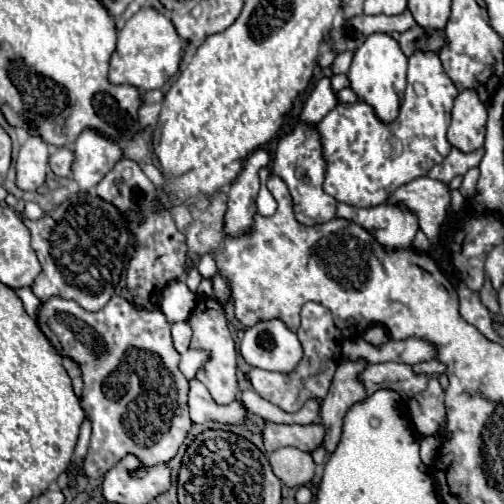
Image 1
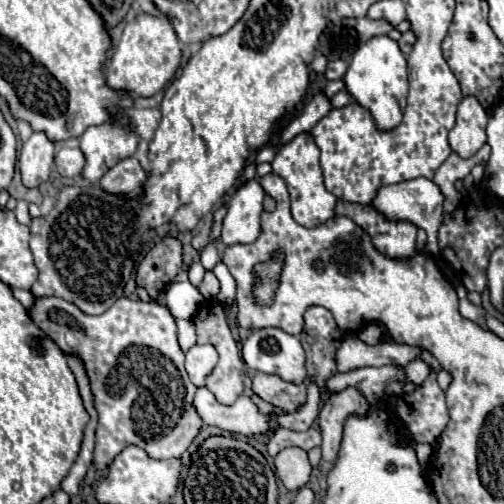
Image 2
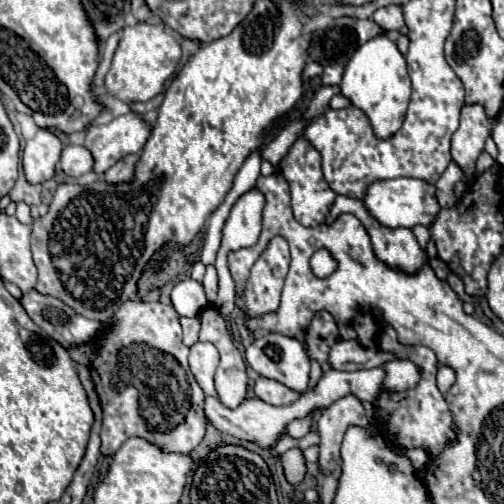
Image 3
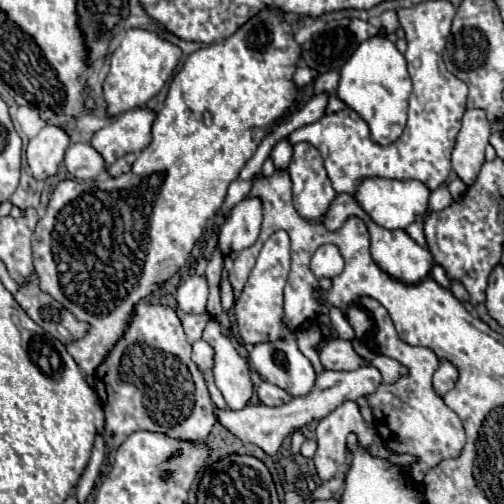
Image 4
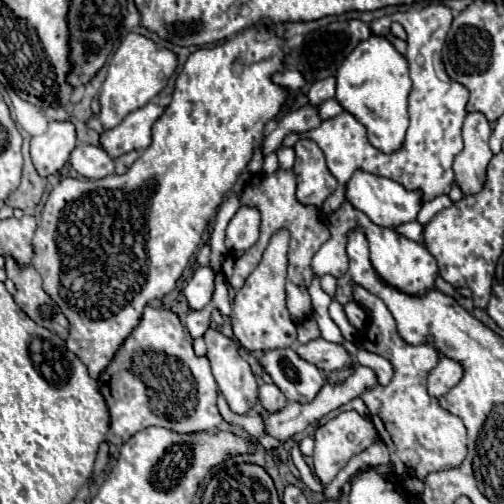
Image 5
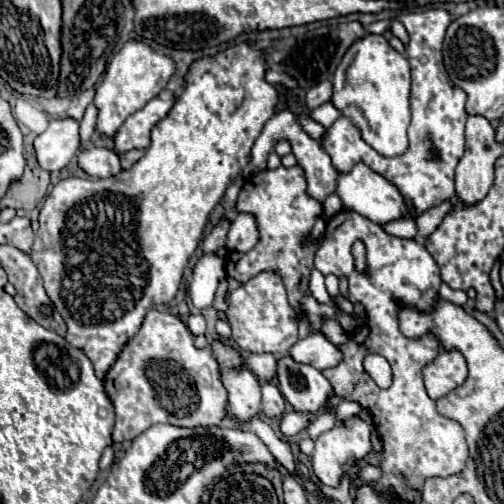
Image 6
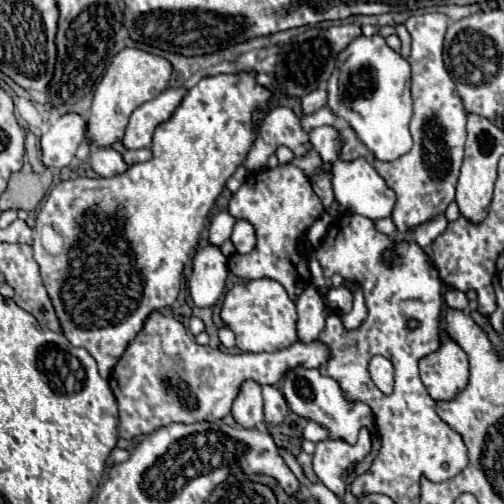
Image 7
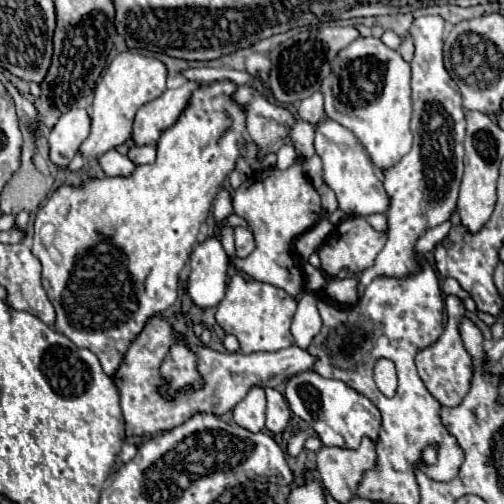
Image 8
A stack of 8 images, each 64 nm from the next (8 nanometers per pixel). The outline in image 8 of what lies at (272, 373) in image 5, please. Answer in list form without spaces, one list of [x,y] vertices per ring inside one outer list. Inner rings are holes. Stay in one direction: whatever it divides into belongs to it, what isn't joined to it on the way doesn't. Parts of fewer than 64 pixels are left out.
[[[314,370],[298,372],[286,380],[284,396],[290,404],[290,410],[318,432],[322,444],[340,448],[358,448],[364,436],[368,436],[370,440],[378,438],[380,430],[378,408],[368,398],[360,396],[340,380],[324,378]]]

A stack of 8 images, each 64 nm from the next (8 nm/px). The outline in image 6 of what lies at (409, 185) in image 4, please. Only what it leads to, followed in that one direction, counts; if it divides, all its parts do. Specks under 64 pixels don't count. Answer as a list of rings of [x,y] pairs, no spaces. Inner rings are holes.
[[[358,164],[358,166],[354,166],[352,172],[348,172],[344,176],[338,176],[338,190],[336,192],[342,198],[344,208],[352,208],[354,212],[360,212],[362,216],[370,218],[376,224],[386,224],[386,222],[400,220],[404,216],[414,214],[412,204],[400,194],[400,190],[392,182],[388,182],[384,176],[372,172],[364,164]]]

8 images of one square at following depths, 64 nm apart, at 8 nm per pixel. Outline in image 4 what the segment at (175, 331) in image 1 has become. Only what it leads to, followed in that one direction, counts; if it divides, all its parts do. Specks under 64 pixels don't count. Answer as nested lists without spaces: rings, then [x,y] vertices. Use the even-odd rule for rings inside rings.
[[[204,312],[200,316],[182,316],[182,326],[184,326],[186,338],[190,344],[202,336],[202,330],[204,330],[204,324],[208,322],[208,318],[210,318],[208,312]]]

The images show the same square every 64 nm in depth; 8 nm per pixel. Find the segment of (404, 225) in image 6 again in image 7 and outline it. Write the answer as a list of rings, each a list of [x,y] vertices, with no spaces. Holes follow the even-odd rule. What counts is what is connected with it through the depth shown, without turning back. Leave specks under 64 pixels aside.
[[[384,218],[384,220],[376,220],[374,224],[376,224],[376,228],[378,228],[380,232],[388,234],[390,238],[398,238],[398,236],[400,236],[400,232],[396,230],[396,224],[394,224],[390,218]]]

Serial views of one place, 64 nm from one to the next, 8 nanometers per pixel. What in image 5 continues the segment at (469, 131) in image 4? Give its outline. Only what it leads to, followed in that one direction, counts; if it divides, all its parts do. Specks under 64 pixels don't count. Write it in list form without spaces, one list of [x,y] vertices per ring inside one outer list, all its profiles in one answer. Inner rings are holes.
[[[470,112],[462,126],[464,148],[454,158],[454,174],[460,190],[464,194],[478,192],[484,184],[484,172],[488,162],[492,160],[492,152],[488,148],[492,128],[482,112]]]

